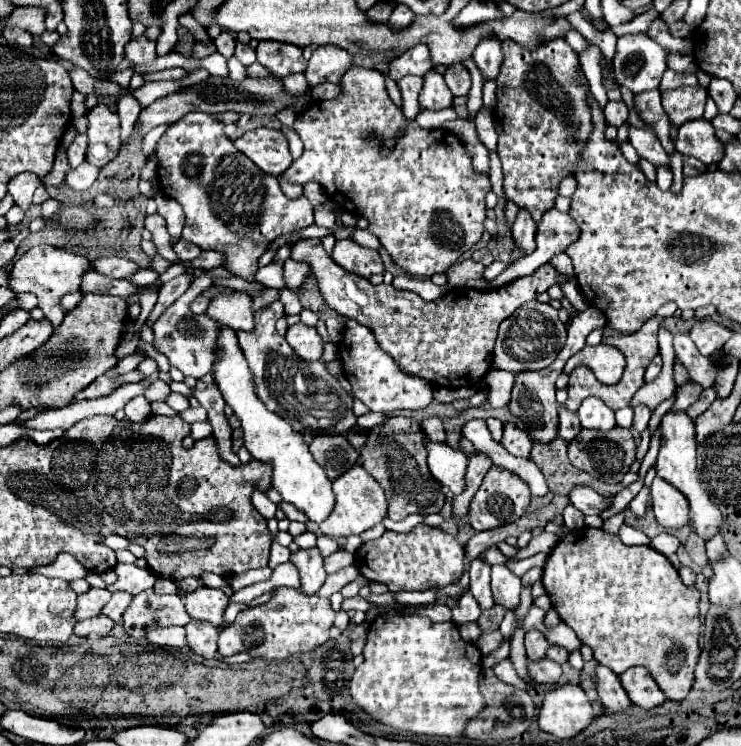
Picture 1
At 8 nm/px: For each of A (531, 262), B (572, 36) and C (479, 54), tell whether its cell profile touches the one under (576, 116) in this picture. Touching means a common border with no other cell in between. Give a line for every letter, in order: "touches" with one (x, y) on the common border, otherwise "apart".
A: touches (542, 212)
B: touches (569, 45)
C: touches (501, 59)

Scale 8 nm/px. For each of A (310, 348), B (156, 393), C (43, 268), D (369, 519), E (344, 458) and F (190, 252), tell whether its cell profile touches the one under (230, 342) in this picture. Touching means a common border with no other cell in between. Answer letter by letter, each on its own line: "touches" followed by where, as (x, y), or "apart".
A: apart
B: apart
C: apart
D: touches (333, 505)
E: touches (317, 463)
F: apart

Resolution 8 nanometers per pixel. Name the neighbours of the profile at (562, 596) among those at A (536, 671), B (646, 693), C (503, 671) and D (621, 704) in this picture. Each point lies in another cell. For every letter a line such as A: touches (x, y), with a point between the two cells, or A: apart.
A: apart
B: touches (650, 675)
C: apart
D: touches (609, 667)

